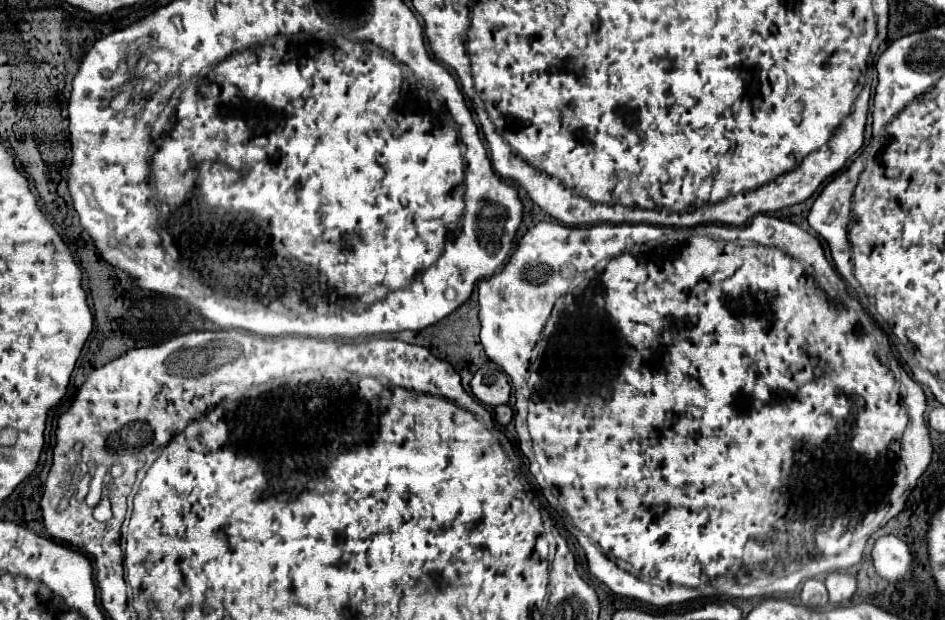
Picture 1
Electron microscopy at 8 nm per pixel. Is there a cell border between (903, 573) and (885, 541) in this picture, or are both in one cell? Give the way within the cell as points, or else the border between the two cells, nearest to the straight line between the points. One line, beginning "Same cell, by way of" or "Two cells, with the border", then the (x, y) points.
Same cell, by way of (891, 564)

